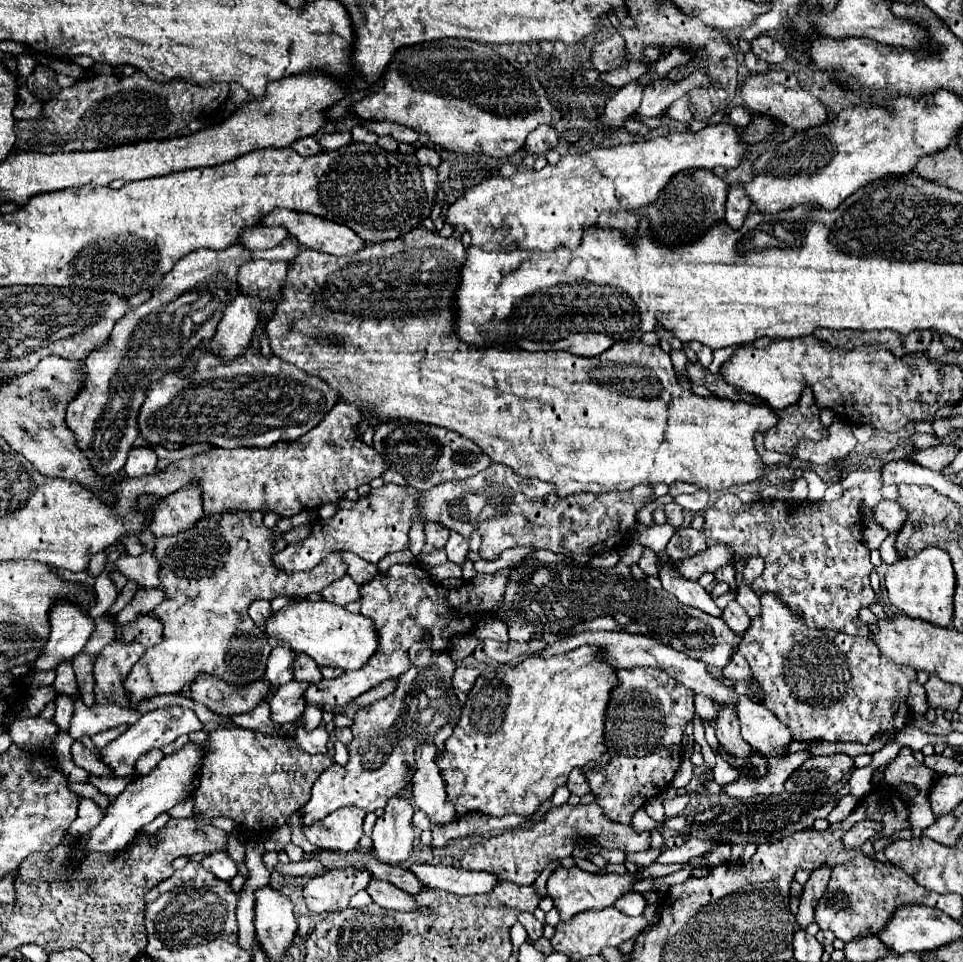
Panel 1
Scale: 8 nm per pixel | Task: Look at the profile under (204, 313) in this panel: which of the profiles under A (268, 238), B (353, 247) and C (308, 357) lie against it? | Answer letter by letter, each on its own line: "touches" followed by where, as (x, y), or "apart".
A: touches (261, 249)
B: touches (296, 239)
C: touches (296, 256)

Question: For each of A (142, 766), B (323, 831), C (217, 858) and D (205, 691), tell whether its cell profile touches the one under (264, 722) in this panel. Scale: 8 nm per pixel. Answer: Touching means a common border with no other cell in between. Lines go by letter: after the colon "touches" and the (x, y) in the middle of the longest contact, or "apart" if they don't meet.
A: apart
B: apart
C: apart
D: touches (256, 706)

